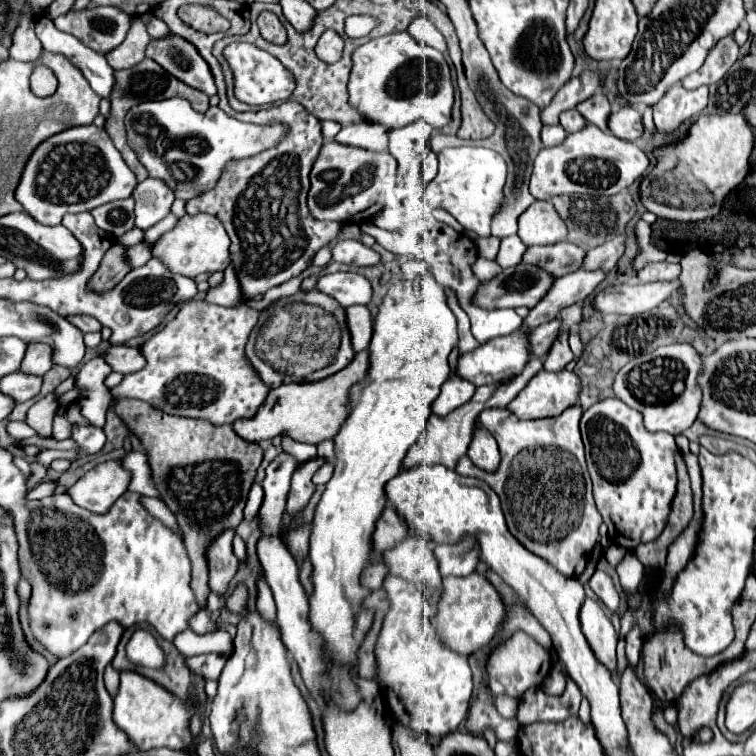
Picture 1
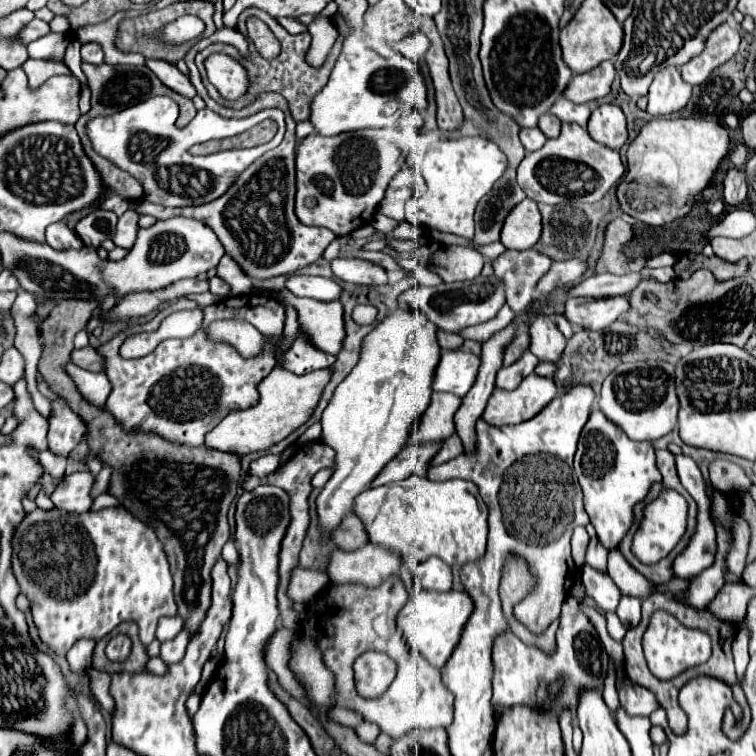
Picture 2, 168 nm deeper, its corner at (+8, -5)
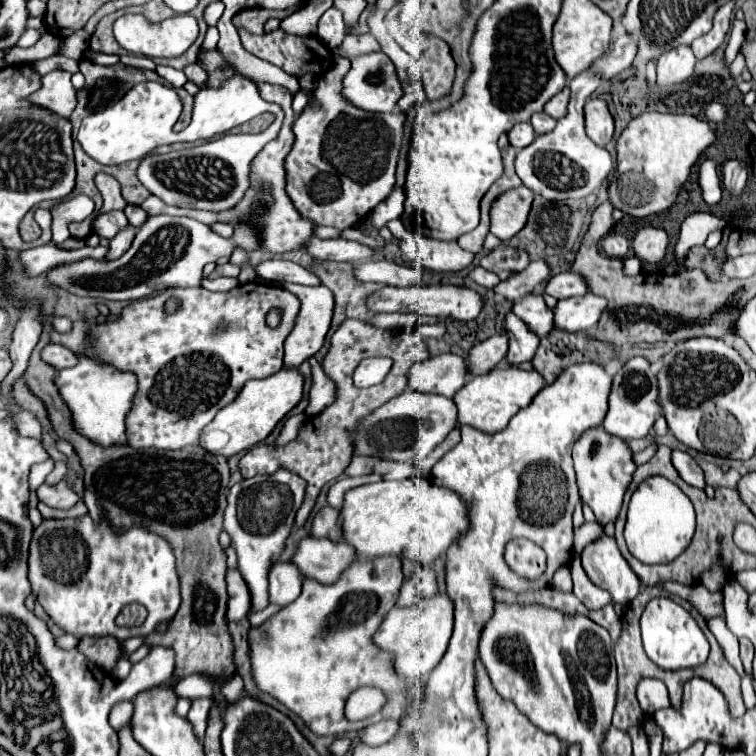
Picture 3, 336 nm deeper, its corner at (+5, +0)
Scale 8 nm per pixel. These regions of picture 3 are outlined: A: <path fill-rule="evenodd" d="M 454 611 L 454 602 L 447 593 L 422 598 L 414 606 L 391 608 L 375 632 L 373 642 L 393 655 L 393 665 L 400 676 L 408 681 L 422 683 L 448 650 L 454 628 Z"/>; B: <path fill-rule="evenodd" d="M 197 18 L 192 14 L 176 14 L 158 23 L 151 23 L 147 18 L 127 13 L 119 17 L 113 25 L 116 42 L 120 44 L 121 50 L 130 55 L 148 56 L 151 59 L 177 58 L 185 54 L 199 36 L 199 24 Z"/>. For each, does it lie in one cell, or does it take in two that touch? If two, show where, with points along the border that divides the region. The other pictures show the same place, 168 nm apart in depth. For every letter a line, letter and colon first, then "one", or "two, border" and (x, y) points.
A: one
B: one

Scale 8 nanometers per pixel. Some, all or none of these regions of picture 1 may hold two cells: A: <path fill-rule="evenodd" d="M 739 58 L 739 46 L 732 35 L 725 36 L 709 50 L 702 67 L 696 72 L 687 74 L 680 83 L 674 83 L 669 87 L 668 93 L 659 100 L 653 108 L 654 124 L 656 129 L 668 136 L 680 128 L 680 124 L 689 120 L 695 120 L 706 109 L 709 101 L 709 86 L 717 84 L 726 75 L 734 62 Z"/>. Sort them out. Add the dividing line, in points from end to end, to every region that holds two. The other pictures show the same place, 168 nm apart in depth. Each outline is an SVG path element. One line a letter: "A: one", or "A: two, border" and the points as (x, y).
A: two, border (680, 83), (684, 88), (688, 89), (704, 84), (708, 86)

